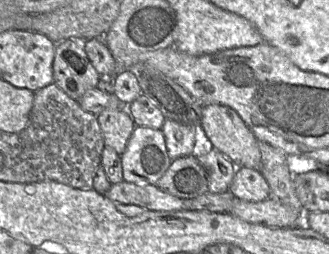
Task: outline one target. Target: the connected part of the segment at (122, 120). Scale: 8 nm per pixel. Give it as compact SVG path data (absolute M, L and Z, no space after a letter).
M104 109L97 116L104 144L120 156L124 153L136 125L127 109Z

